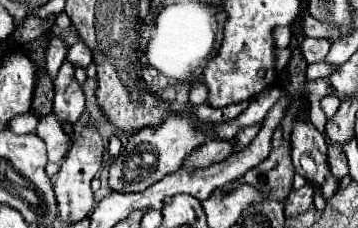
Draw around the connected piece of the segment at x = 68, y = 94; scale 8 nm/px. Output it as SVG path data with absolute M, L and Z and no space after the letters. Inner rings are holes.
M63 62L55 78L55 106L53 112L61 124L75 124L85 114L85 94L75 80L75 66Z

